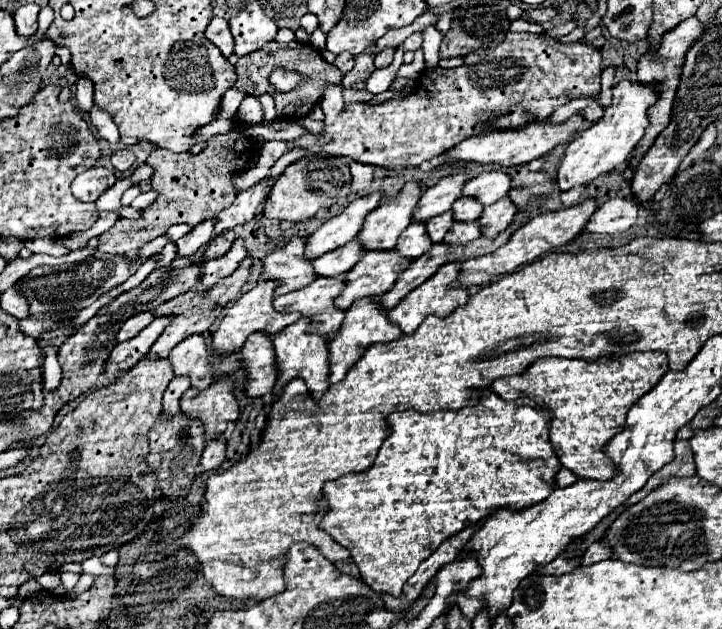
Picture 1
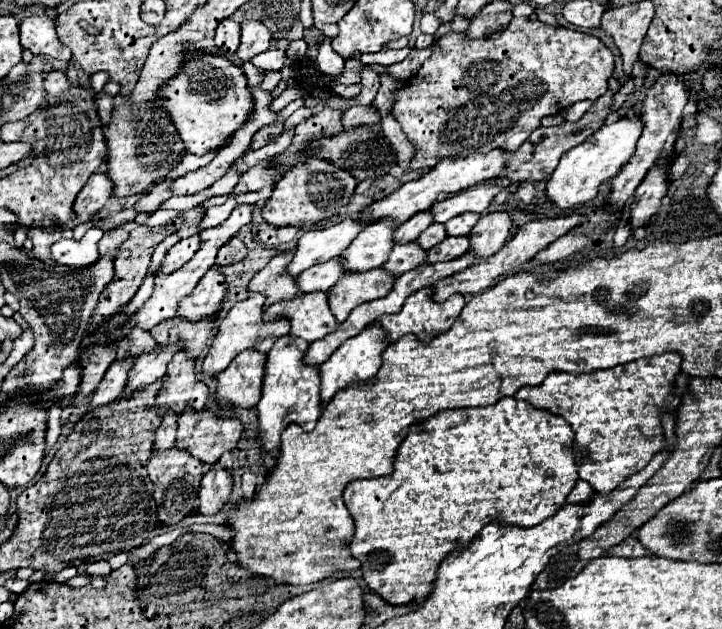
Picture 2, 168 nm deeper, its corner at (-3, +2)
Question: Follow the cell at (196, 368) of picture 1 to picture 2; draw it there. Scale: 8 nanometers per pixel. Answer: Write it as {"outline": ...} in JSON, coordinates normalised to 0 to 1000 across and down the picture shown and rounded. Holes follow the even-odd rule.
{"outline":[[[244,560],[213,639],[219,665],[227,665],[233,655],[252,658],[260,645],[266,652],[280,652],[285,636],[288,617],[271,601],[269,572],[258,572],[258,560]]]}

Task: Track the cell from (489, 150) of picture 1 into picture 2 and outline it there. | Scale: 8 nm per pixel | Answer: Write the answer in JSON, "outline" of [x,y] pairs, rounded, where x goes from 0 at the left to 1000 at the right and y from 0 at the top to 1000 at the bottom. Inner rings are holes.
{"outline":[[[676,242],[676,245],[657,245],[657,248],[648,248],[648,251],[640,251],[640,254],[612,254],[612,261],[607,261],[607,267],[598,267],[596,273],[590,273],[584,283],[579,286],[571,286],[571,289],[562,289],[560,296],[554,296],[548,305],[515,321],[512,328],[507,328],[501,334],[501,353],[504,356],[515,356],[521,350],[546,350],[548,359],[560,356],[562,350],[568,350],[568,343],[579,340],[579,337],[587,337],[593,334],[601,321],[609,318],[609,308],[615,312],[623,312],[623,308],[632,308],[637,302],[645,302],[645,299],[654,299],[665,289],[673,289],[673,286],[681,286],[681,283],[690,283],[695,280],[695,267],[701,261],[701,245],[698,242]]]}

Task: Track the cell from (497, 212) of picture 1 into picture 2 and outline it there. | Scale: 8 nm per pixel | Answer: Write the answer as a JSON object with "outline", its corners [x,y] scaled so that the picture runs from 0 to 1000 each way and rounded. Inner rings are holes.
{"outline":[[[701,337],[673,340],[651,369],[651,401],[662,410],[679,410],[687,404],[704,382],[706,372],[706,343]]]}

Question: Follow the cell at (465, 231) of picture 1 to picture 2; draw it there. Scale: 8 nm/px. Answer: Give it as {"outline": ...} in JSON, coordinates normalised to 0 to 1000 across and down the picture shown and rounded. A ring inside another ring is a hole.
{"outline":[[[618,375],[618,382],[612,382],[609,388],[604,388],[601,394],[596,394],[590,401],[590,420],[604,420],[604,417],[618,417],[618,413],[629,413],[634,407],[640,407],[640,401],[648,401],[651,385],[648,375]]]}

